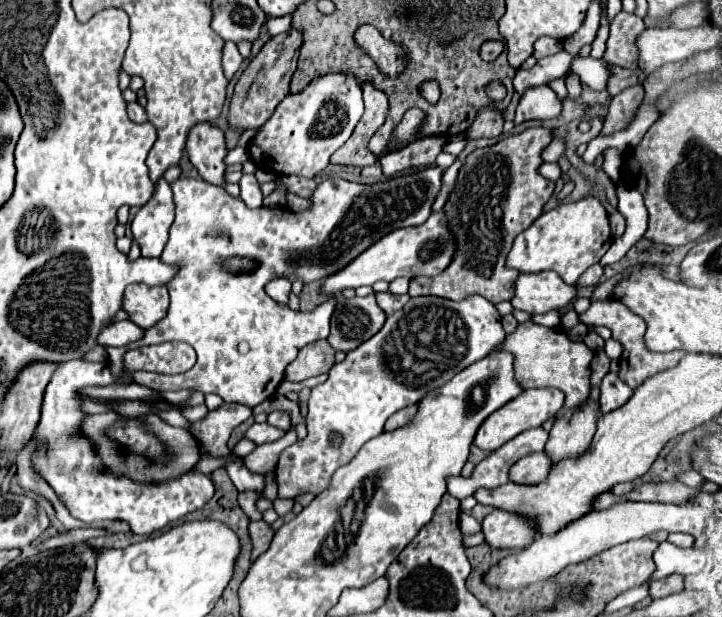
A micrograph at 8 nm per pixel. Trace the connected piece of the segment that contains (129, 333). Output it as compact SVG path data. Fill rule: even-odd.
M121 320L121 322L115 322L113 326L105 328L101 332L99 340L101 340L101 346L127 346L131 342L141 340L143 334L145 334L145 328L137 326L131 320Z

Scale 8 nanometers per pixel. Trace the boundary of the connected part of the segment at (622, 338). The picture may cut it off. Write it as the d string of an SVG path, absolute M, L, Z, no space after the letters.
M613 298L593 300L593 302L591 302L591 308L589 308L587 312L583 312L579 318L581 318L583 324L607 326L607 328L613 332L613 340L621 342L624 350L619 359L619 378L621 378L623 382L627 382L631 388L637 388L645 378L649 378L649 376L653 376L653 374L657 374L657 372L661 372L661 370L667 370L667 368L676 366L686 354L683 350L675 350L669 353L655 353L648 350L645 345L645 340L643 340L646 331L645 322L643 322L637 314L633 314L629 308L625 308L621 302L617 302L617 300L613 300Z

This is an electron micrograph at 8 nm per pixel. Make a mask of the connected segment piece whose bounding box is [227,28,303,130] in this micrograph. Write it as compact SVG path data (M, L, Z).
M291 28L289 32L277 34L265 42L265 46L259 50L259 54L249 62L249 66L243 70L235 84L235 92L229 104L229 128L233 130L255 130L259 128L277 108L277 104L289 94L289 82L297 68L299 48L301 48L301 32L297 28Z

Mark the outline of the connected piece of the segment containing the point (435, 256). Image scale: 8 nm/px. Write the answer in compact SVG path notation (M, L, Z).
M443 212L431 214L429 220L421 226L413 228L399 228L371 244L365 252L361 252L355 260L351 260L339 272L323 278L321 294L337 294L345 288L359 288L359 286L373 286L377 280L391 282L399 276L415 278L415 276L435 276L449 266L453 256L453 236L447 232L443 222Z

